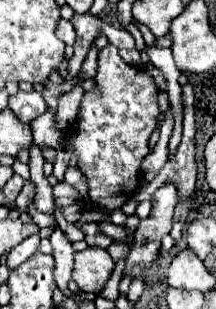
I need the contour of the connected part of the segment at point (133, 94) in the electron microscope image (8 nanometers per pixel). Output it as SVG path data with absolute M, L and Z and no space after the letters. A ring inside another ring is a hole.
M111 44L99 52L97 64L97 88L85 92L77 120L69 128L69 144L73 148L73 156L77 156L77 168L87 178L91 206L103 210L103 220L97 222L99 230L113 242L131 246L133 232L127 226L113 224L109 212L131 200L131 178L139 176L141 160L149 154L149 136L157 128L159 90L149 72L129 66Z

